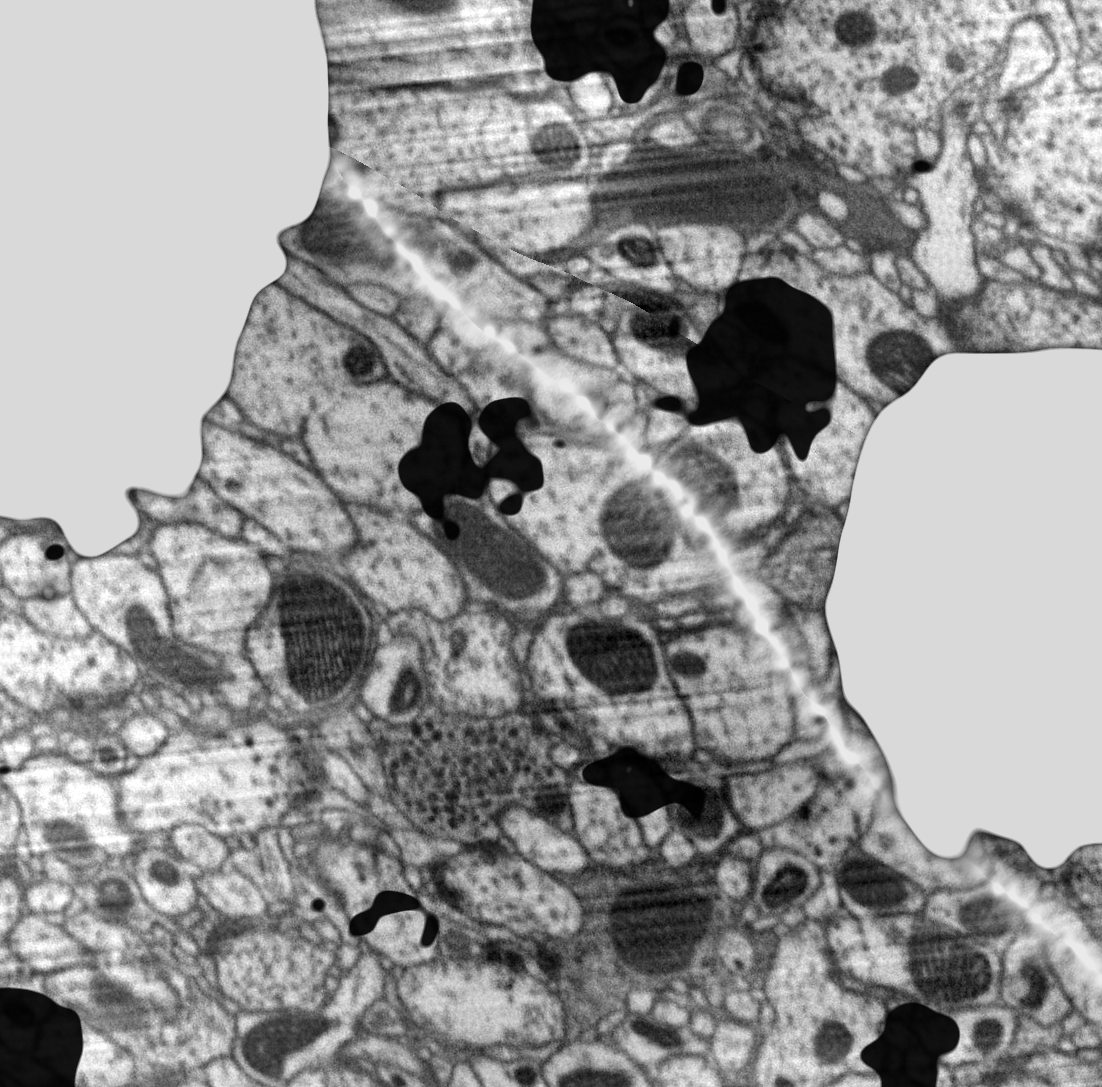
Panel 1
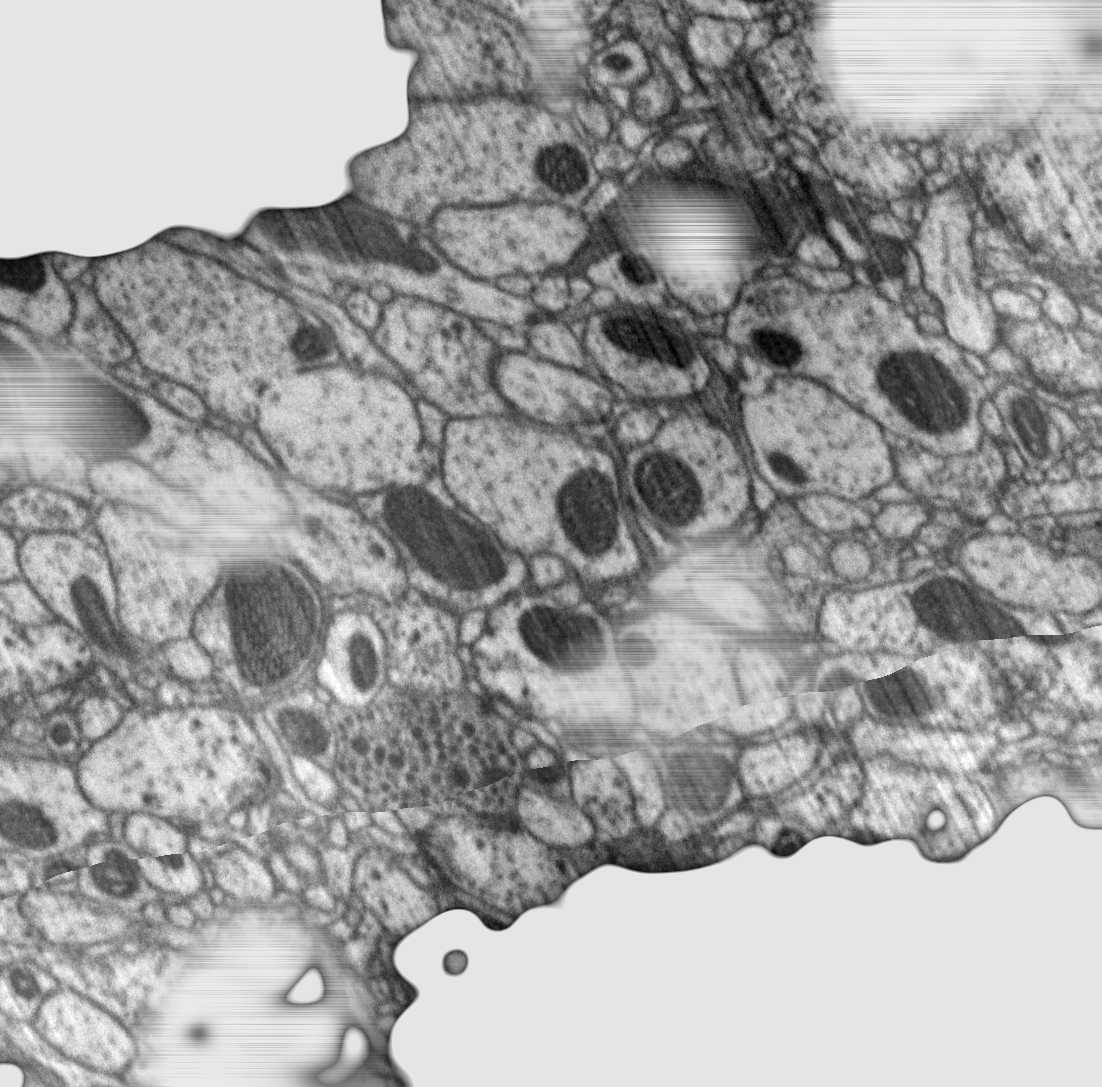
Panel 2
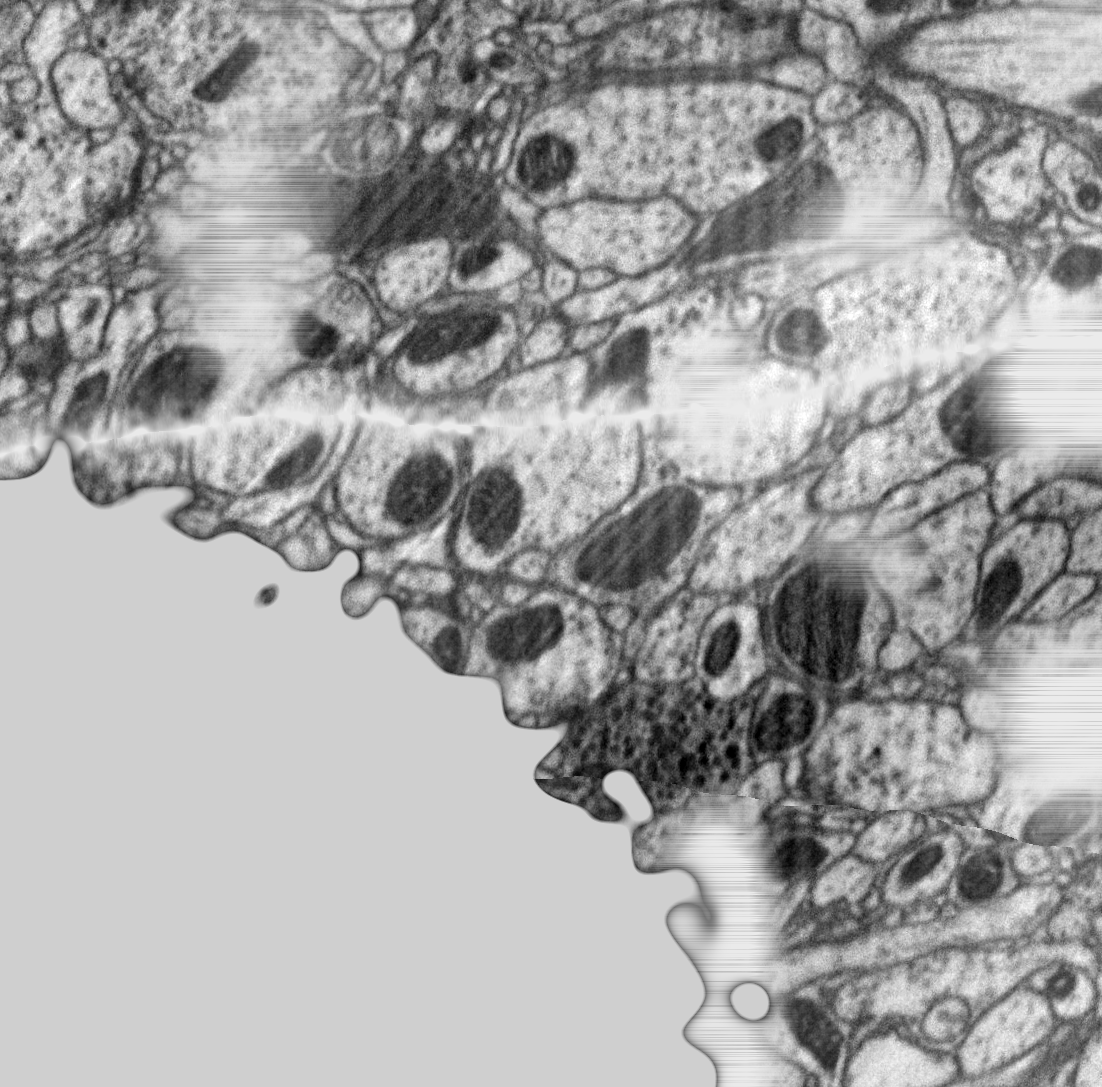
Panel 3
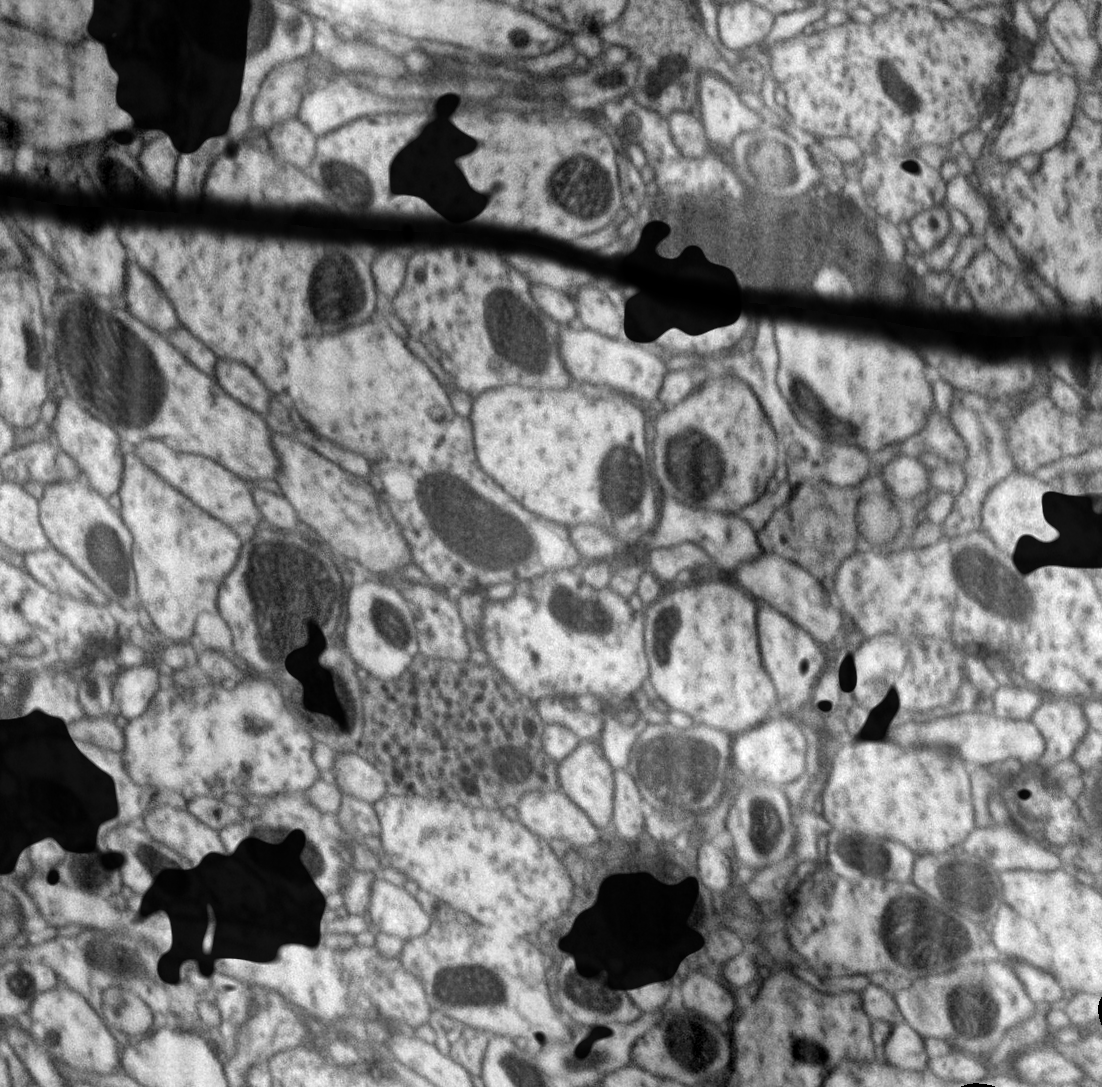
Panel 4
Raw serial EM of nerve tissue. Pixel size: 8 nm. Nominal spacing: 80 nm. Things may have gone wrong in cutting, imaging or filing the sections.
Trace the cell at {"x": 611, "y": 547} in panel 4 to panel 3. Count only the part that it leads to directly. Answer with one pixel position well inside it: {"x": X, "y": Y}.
{"x": 529, "y": 566}

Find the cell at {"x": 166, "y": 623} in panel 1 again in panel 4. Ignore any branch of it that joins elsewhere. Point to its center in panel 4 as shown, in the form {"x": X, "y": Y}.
{"x": 77, "y": 520}

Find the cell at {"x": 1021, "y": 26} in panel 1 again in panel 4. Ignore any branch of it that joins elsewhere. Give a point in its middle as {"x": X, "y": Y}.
{"x": 1044, "y": 109}

